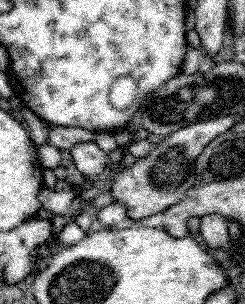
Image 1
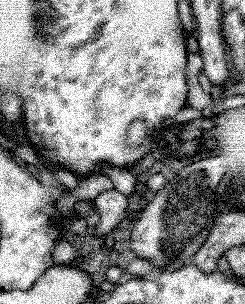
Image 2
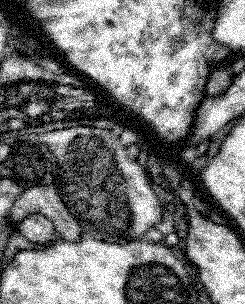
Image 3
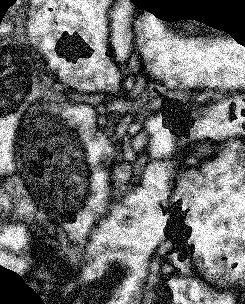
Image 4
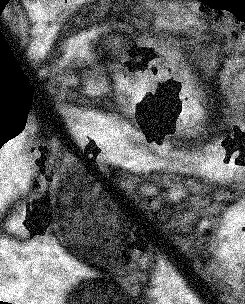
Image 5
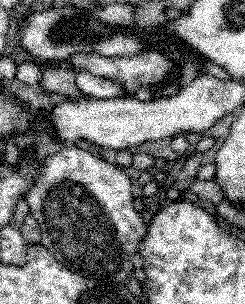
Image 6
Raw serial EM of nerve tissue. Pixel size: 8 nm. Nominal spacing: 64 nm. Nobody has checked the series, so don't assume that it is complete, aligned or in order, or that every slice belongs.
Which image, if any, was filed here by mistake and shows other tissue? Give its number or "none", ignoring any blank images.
none

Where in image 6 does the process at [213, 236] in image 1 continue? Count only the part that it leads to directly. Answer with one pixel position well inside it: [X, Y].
[10, 246]

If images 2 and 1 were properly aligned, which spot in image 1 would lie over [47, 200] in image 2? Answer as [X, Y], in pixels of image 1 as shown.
[29, 143]

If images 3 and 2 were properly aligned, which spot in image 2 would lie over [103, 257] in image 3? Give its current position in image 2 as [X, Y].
[186, 286]

